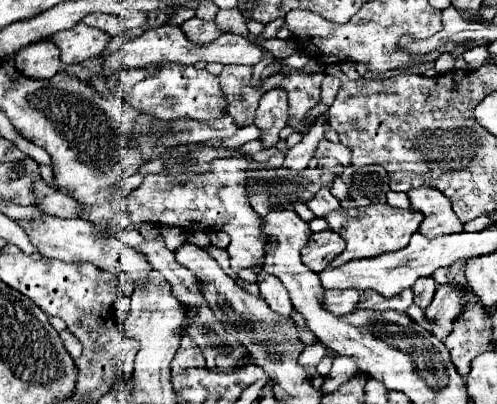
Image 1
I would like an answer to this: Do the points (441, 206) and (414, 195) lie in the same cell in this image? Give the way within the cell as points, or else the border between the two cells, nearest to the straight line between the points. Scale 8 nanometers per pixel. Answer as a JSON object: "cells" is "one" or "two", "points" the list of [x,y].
{"cells":"one","points":[[431,202]]}

